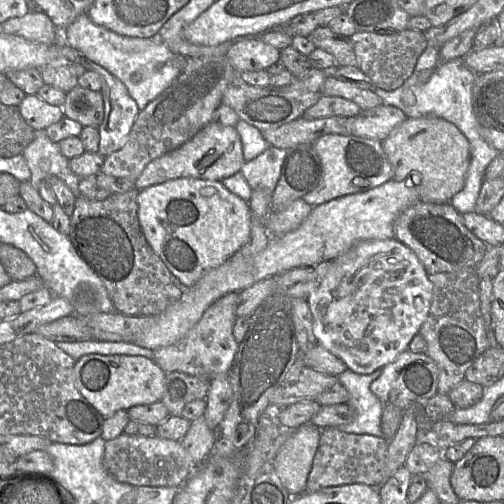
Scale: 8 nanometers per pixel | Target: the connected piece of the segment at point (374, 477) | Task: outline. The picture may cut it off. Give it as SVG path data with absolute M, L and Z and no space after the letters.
M337 427L323 428L306 488L302 494L350 484L366 484L378 488L387 479L385 462L388 442L385 438L378 436L346 433Z

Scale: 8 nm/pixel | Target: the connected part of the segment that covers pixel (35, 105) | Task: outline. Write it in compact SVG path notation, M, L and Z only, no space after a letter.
M37 94L25 95L18 110L28 125L34 130L45 130L64 118L61 106L47 103Z

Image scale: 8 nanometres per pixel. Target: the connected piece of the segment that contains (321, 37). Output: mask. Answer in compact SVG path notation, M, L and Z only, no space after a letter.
M329 26L317 27L308 37L317 47L333 55L337 67L358 67L358 60L350 38L336 34Z

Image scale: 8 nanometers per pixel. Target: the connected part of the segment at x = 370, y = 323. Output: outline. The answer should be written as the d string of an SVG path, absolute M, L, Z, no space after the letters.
M394 237L359 242L332 260L327 274L307 302L318 345L340 358L349 370L366 375L384 368L408 349L429 314L432 298L433 285L429 274L416 254Z

